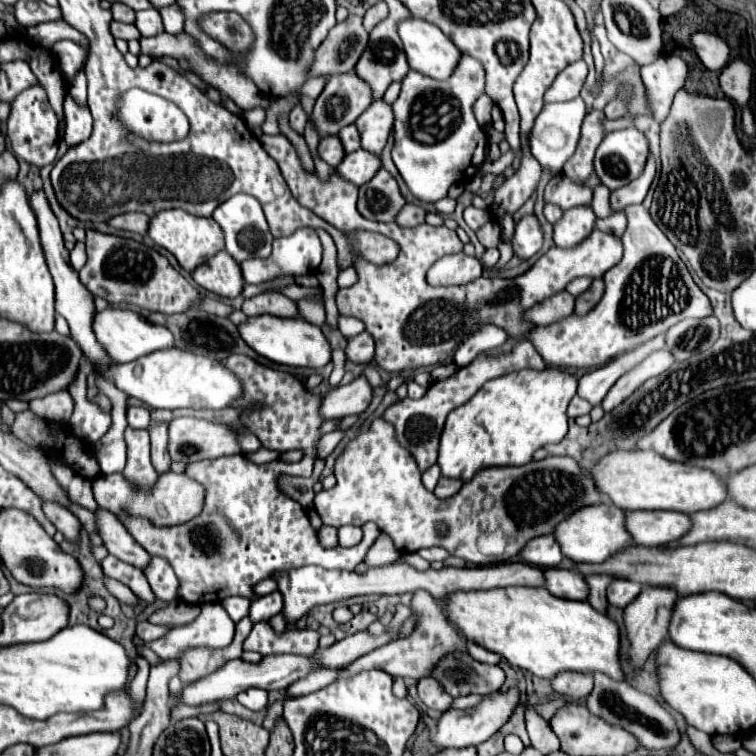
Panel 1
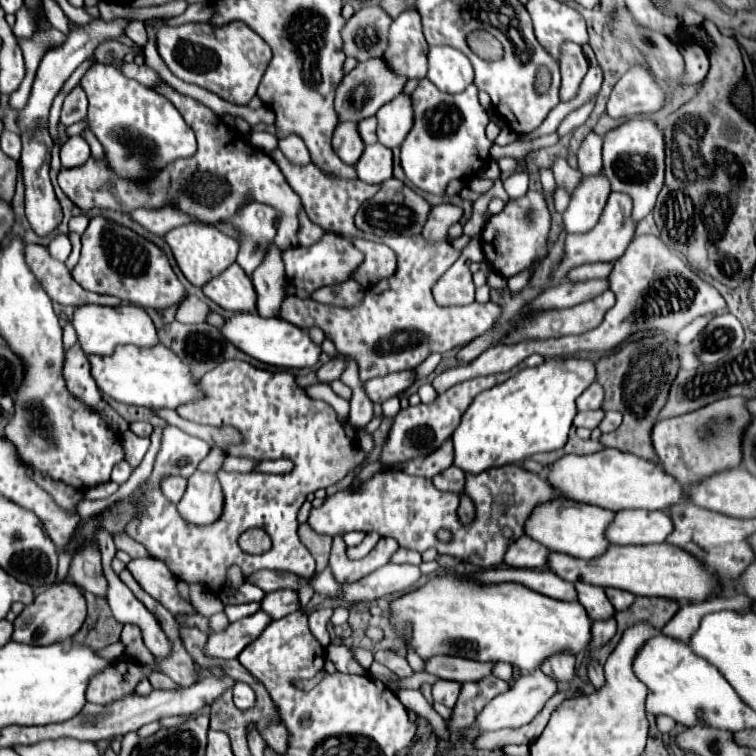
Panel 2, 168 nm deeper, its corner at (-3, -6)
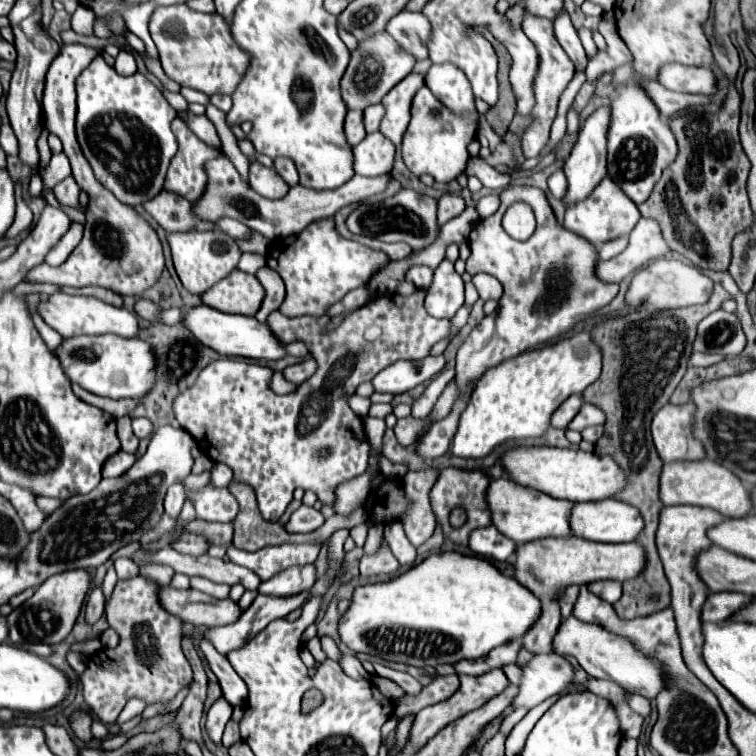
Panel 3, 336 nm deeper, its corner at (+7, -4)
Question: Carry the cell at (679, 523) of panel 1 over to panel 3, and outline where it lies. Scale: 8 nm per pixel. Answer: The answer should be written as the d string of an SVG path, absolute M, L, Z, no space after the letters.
M622 500L582 502L572 510L572 530L594 542L632 542L644 530L638 508Z

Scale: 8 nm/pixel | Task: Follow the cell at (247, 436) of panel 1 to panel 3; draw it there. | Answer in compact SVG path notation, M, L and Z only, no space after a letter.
M72 384L72 390L74 390L74 394L76 394L80 400L84 400L84 402L88 402L88 404L96 406L96 408L102 408L104 412L112 414L114 418L128 416L128 414L138 406L138 402L136 402L136 400L132 400L132 398L124 398L124 400L102 398L102 396L96 396L96 394L92 394L92 392L84 390L84 388L80 388L78 384Z

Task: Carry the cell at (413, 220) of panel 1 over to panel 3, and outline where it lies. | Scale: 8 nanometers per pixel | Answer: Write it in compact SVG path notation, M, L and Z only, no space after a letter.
M444 194L438 200L438 232L442 228L442 224L446 224L450 218L456 218L464 212L464 200L456 194Z

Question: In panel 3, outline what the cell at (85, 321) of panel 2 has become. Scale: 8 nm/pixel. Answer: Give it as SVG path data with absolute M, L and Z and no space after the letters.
M52 294L48 302L40 302L38 308L40 316L46 320L48 326L56 328L64 338L72 336L100 336L100 334L118 334L122 338L138 336L138 318L134 312L126 308L110 306L98 298L86 296L68 296L68 294Z

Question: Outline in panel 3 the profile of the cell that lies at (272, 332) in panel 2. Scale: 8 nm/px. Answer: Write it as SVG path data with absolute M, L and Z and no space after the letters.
M200 304L198 308L192 308L184 316L184 326L192 330L192 334L202 342L208 344L208 348L220 352L222 356L242 356L242 358L254 358L254 360L282 360L288 356L286 344L282 344L268 324L258 322L252 316L240 316L240 314L224 314L220 310L212 310L206 304Z

